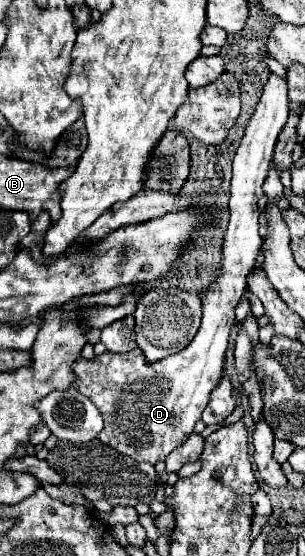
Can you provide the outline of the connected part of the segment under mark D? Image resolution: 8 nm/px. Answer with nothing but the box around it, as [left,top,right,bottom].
[74,75,288,465]

